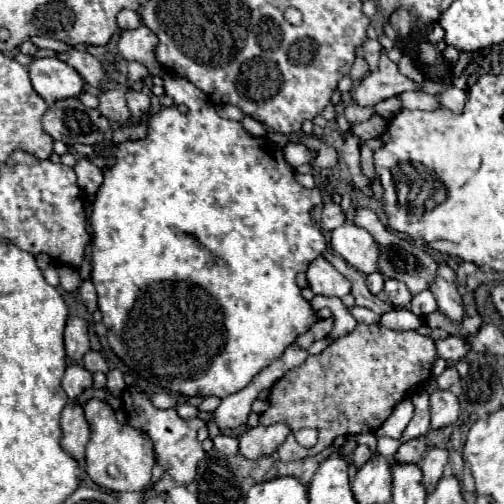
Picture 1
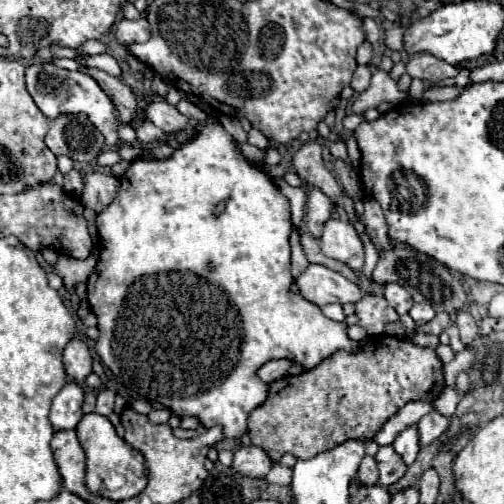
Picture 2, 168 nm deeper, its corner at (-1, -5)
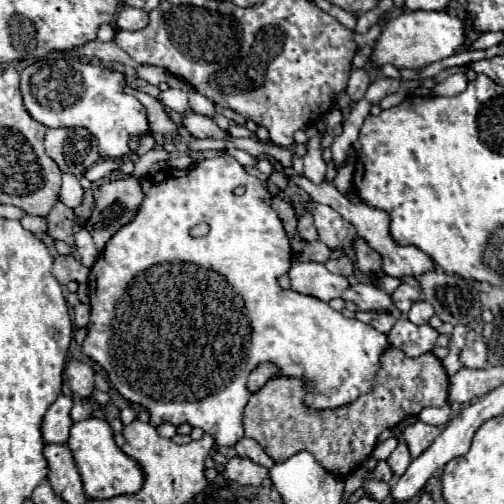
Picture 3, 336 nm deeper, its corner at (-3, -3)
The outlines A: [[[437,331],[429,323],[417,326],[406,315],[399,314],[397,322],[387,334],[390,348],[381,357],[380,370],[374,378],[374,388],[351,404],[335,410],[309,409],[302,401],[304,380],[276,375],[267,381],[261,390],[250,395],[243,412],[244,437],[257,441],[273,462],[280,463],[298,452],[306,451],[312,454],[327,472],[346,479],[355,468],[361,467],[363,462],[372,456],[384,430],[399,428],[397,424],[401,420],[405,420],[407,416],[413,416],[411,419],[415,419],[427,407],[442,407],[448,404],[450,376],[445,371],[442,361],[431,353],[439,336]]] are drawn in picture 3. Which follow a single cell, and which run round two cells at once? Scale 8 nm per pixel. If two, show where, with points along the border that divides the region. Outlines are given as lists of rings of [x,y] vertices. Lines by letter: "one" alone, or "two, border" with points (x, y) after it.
A: two, border (390, 347), (398, 347), (406, 355), (410, 356), (419, 355), (425, 351), (430, 352)

